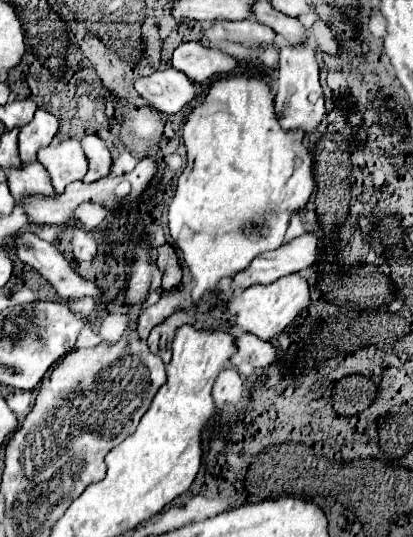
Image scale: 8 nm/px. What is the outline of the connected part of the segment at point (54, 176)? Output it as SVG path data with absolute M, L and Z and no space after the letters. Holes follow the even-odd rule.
M70 138L60 144L56 144L56 146L50 144L42 150L38 150L38 162L48 170L52 188L56 192L64 192L66 184L84 178L84 174L88 170L88 166L86 166L88 160L86 160L78 140ZM60 144L68 144L68 146L60 146Z

